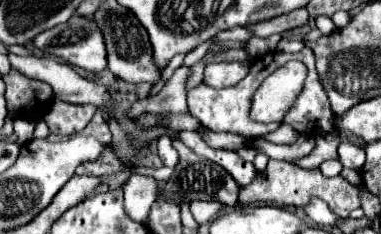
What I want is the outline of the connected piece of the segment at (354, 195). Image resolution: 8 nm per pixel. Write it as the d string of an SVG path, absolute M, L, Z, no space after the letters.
M269 161L269 165L265 167L265 171L257 173L255 179L247 185L241 187L239 191L239 203L275 203L275 205L285 205L285 207L303 207L309 203L311 197L321 197L323 201L327 201L327 205L331 207L333 213L341 215L341 217L349 217L349 213L357 207L361 207L361 191L365 187L355 187L351 183L347 183L343 177L325 177L319 169L301 169L289 161Z

